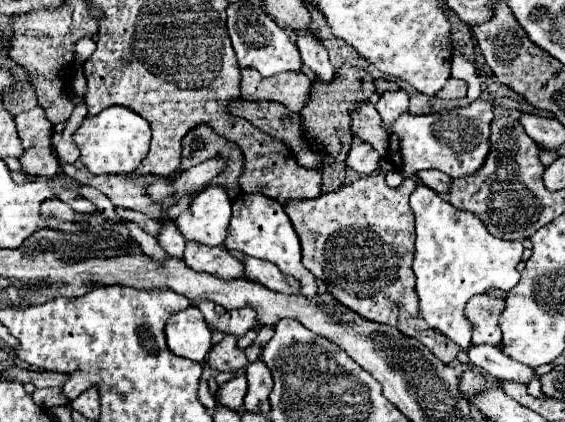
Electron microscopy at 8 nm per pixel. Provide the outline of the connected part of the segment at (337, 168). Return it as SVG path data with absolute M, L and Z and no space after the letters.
M344 64L342 68L338 68L334 72L332 82L322 82L314 78L310 86L310 96L302 108L302 118L304 118L306 138L316 142L320 148L328 152L328 158L324 160L324 168L322 168L322 192L332 192L342 186L344 170L346 170L344 162L354 138L350 130L350 110L352 110L352 104L360 100L368 100L372 94L374 94L374 84L370 76L364 70L354 68L350 64Z

